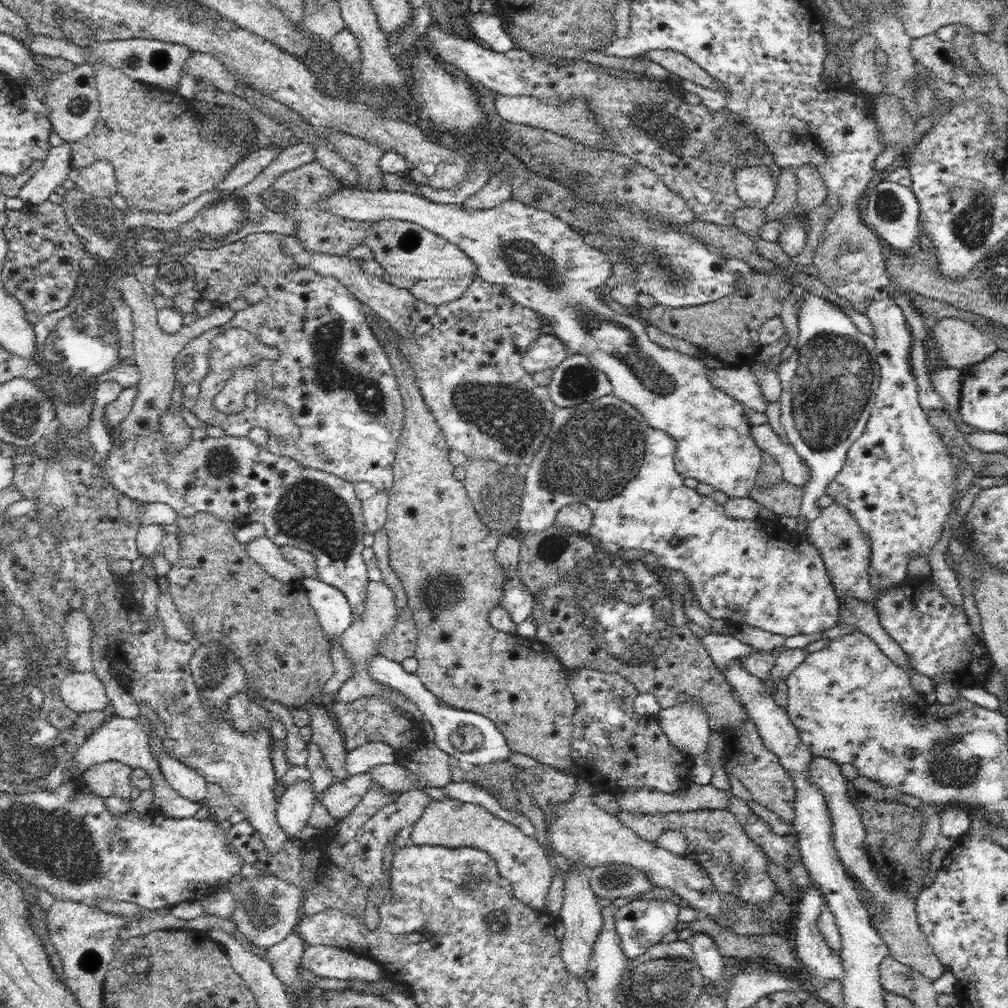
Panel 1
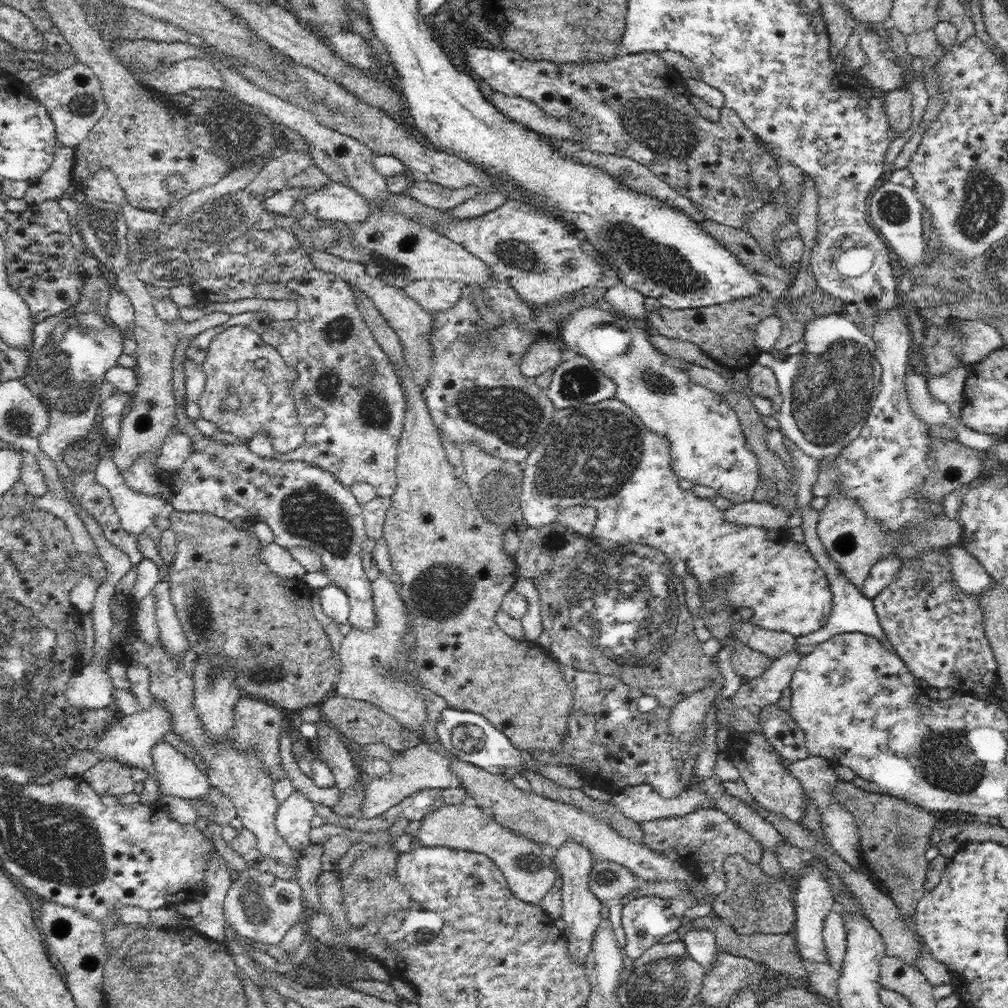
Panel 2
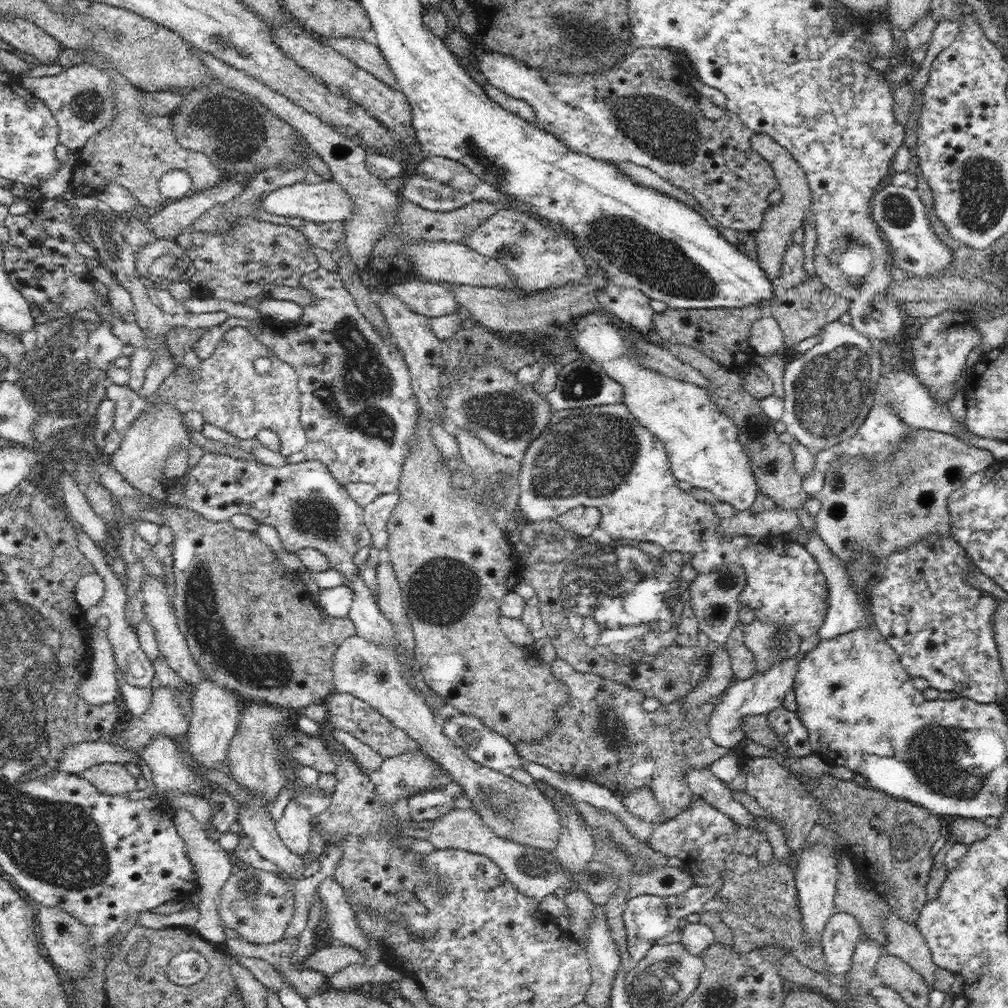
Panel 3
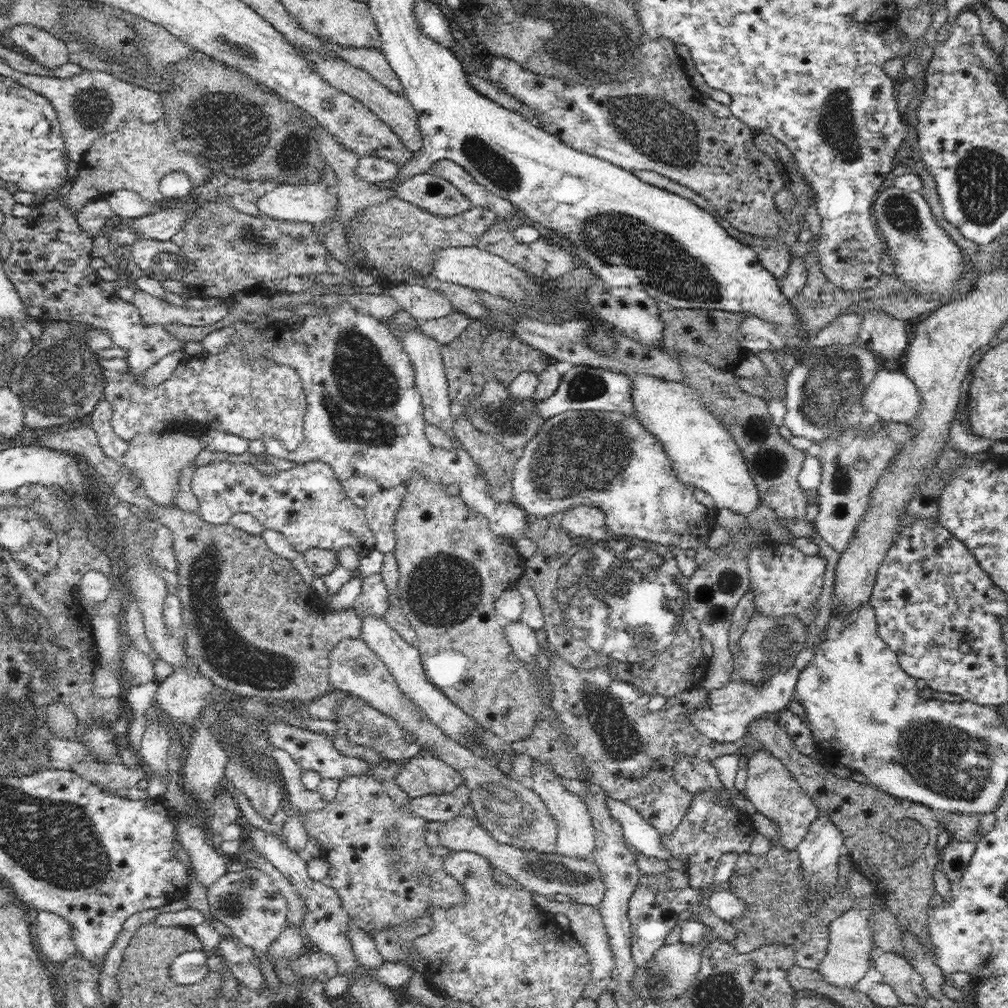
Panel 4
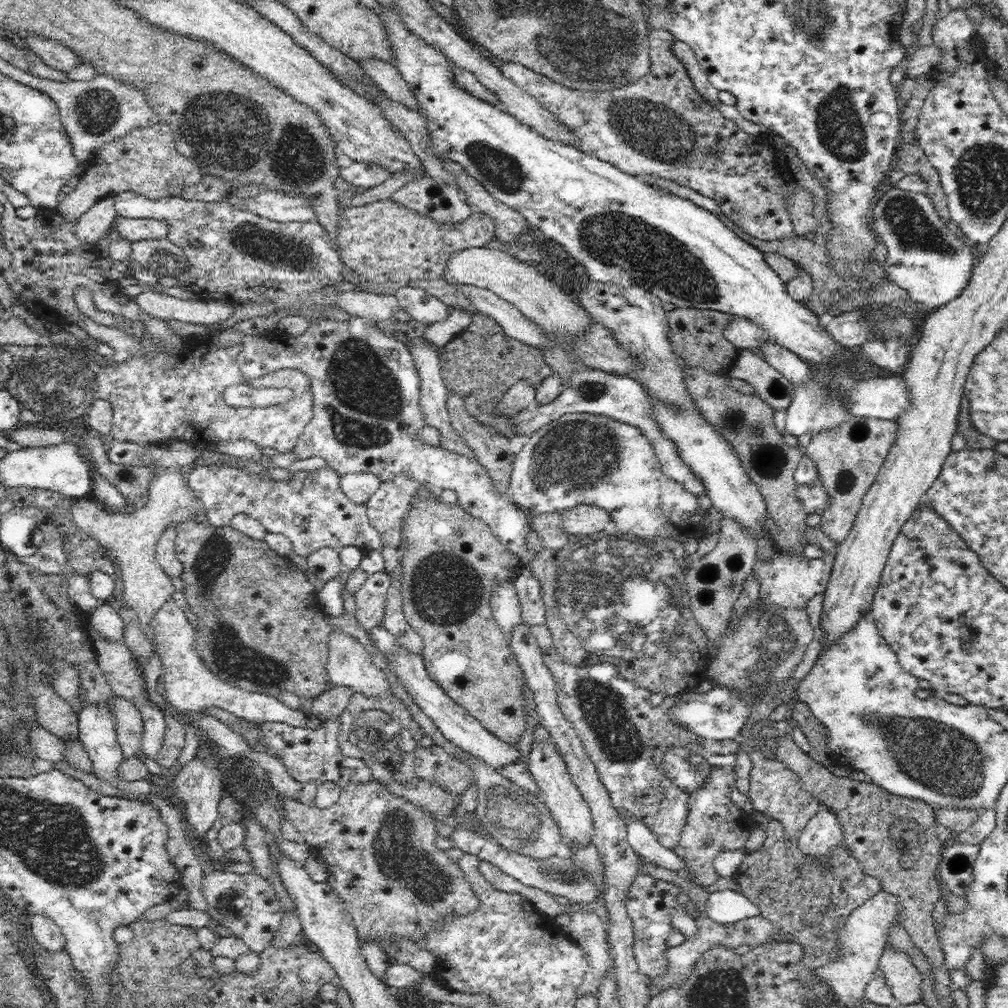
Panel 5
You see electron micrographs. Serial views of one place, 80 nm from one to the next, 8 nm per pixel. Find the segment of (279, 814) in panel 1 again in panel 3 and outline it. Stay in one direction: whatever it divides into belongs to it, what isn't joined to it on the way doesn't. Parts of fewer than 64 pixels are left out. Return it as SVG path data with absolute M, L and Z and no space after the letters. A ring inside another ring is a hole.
M290 799L285 806L282 818L275 823L276 830L283 843L294 854L303 856L308 853L310 832L312 832L314 817L306 805Z

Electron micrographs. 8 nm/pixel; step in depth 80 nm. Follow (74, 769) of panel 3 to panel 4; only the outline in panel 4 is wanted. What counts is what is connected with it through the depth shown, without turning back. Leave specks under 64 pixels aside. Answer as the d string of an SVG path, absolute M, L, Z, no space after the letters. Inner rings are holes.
M60 737L50 738L48 742L48 755L54 769L71 770L71 765L74 762L83 760L88 757L92 760L92 755L87 752L84 743L77 739L65 739Z

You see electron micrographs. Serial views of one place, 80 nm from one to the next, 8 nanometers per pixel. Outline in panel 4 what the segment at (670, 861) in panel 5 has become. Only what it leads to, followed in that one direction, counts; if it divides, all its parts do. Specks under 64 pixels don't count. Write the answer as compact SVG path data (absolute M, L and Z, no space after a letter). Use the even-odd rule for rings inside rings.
M606 799L606 806L610 817L614 817L621 824L625 842L644 856L652 856L658 860L671 860L671 854L661 843L661 834L640 815L638 810L628 806L626 801Z

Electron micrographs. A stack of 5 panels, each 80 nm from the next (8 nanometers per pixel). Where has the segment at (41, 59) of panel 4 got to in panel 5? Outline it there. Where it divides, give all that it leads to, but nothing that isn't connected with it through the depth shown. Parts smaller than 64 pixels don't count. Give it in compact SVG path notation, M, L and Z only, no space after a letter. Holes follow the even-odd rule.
M26 35L25 40L30 49L34 51L48 67L64 73L68 73L81 63L78 55L68 49L64 43L54 39L48 39L42 35Z

